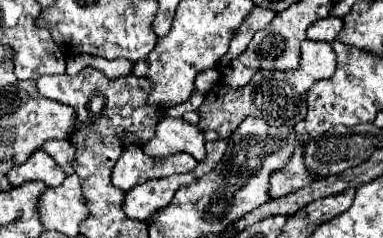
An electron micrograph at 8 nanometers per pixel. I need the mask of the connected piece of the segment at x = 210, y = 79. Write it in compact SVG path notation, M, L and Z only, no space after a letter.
M216 69L200 71L200 73L196 75L196 89L202 91L202 93L208 93L216 81L218 81L218 71L216 71Z

